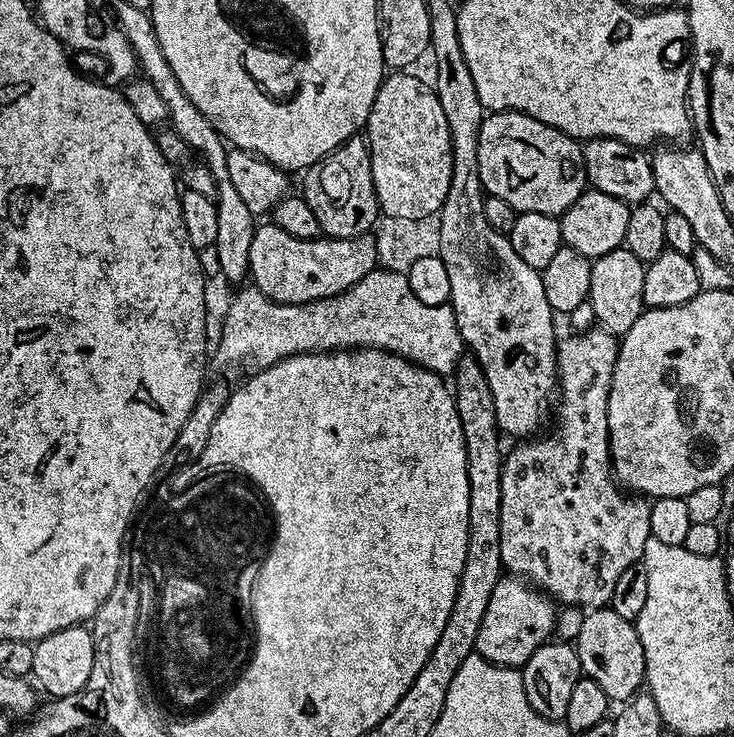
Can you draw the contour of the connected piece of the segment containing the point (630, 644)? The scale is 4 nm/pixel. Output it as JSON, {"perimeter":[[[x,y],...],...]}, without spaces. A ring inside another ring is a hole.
{"perimeter":[[[611,606],[593,608],[585,615],[582,628],[575,638],[580,671],[587,679],[598,682],[609,701],[627,702],[641,691],[645,683],[644,651],[633,621],[622,618]]]}

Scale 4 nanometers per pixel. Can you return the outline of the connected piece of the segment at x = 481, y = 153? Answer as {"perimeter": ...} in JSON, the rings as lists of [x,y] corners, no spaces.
{"perimeter":[[[494,112],[485,115],[482,130],[478,134],[478,170],[485,193],[502,198],[502,202],[515,208],[517,213],[537,212],[559,218],[566,209],[574,206],[588,184],[581,145],[565,132],[546,126],[521,112]]]}

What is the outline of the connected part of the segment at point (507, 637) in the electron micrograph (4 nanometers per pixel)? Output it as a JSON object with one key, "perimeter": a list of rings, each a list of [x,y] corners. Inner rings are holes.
{"perimeter":[[[515,574],[501,575],[498,586],[494,586],[494,594],[490,594],[490,603],[486,605],[486,614],[478,629],[475,655],[499,668],[523,669],[530,654],[549,643],[557,613],[557,605],[551,596]]]}

